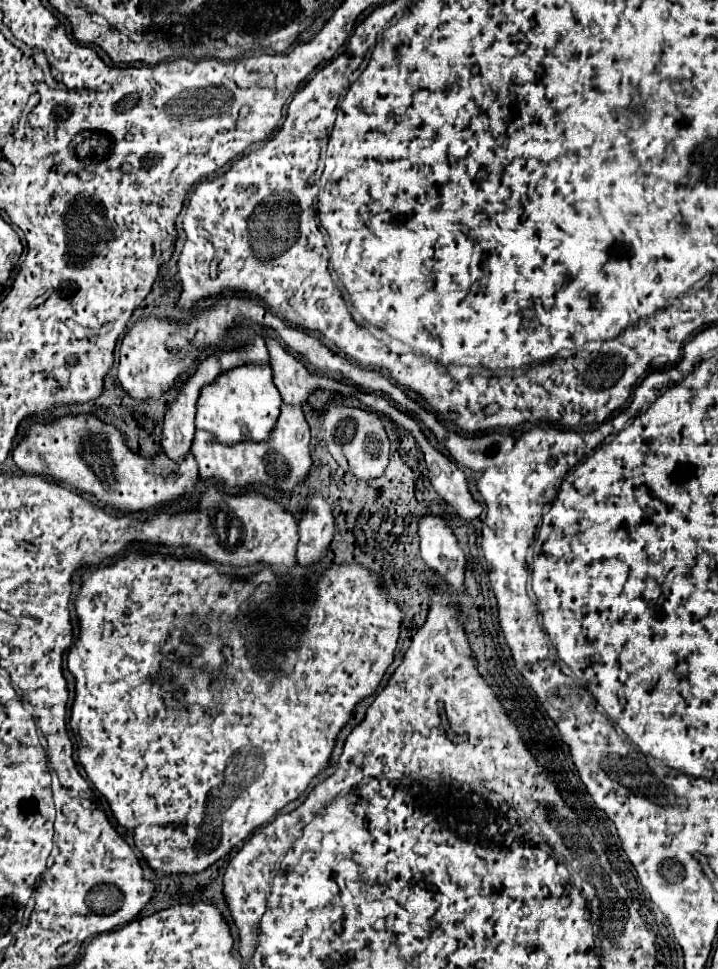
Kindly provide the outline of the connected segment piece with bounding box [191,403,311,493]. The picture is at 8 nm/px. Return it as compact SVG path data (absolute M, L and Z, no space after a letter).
M283 403L281 415L275 423L275 431L271 431L265 443L235 443L233 447L227 447L225 443L219 443L219 439L215 439L215 435L211 435L209 431L197 431L191 453L197 459L199 475L203 479L225 481L229 487L259 483L281 489L283 493L291 493L299 479L303 479L311 467L309 425L303 417L301 407L287 407L287 403Z

